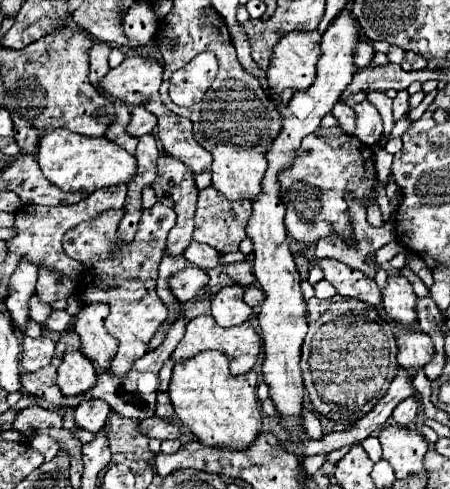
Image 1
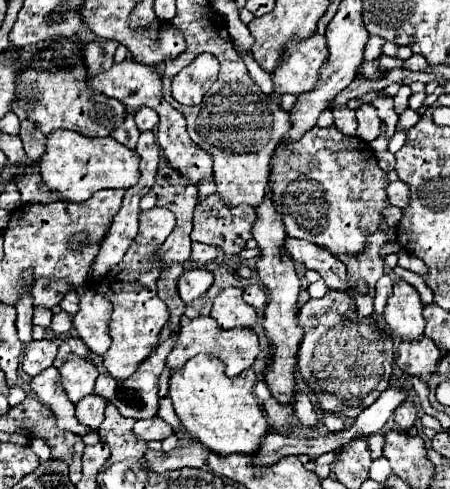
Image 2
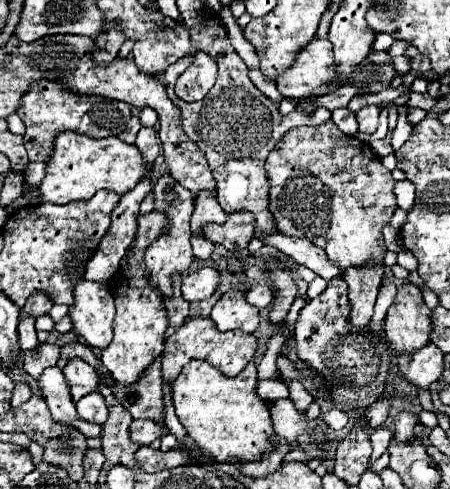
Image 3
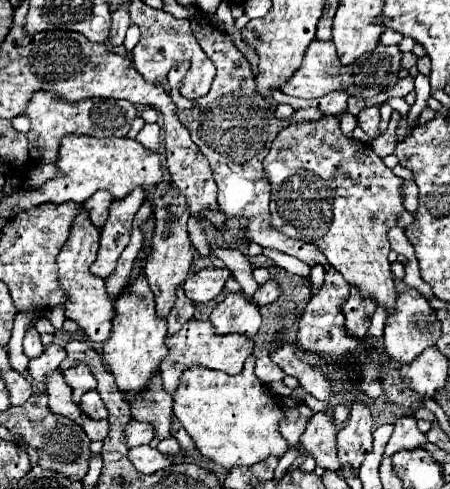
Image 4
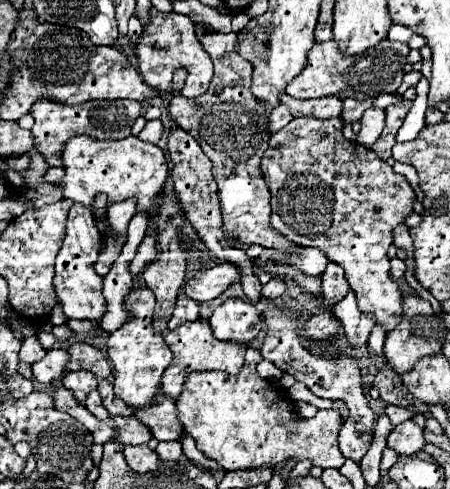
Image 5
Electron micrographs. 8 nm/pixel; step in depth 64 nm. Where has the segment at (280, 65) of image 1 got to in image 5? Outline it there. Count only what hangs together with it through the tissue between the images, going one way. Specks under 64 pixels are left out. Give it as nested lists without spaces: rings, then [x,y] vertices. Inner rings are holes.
[[[334,40],[314,44],[308,54],[308,64],[304,72],[300,72],[292,84],[288,84],[286,94],[298,100],[308,98],[324,98],[336,96],[340,100],[354,98],[354,100],[372,100],[380,94],[394,94],[404,78],[404,66],[408,60],[410,48],[406,42],[382,40],[376,48],[368,48],[368,52],[356,56],[344,56],[340,48],[336,48]]]

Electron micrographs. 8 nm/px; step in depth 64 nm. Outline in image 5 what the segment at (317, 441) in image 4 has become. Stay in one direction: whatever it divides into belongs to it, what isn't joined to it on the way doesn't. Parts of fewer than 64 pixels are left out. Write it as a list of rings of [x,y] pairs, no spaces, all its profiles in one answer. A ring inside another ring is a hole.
[[[248,346],[246,362],[234,376],[224,372],[188,374],[184,392],[176,400],[186,434],[196,440],[198,450],[216,460],[224,470],[276,468],[280,462],[290,460],[310,460],[314,466],[340,468],[344,464],[344,456],[340,456],[338,448],[338,430],[344,422],[340,412],[318,410],[312,420],[302,418],[280,386],[258,376],[256,364],[260,360],[258,348]]]

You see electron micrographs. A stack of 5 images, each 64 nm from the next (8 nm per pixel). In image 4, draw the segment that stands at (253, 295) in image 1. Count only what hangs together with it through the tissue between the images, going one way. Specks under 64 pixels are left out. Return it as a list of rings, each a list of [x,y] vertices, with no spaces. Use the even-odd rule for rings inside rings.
[[[268,280],[266,284],[262,284],[260,286],[260,290],[254,294],[254,302],[256,304],[270,304],[270,302],[274,302],[278,296],[282,294],[282,290],[280,290],[280,284],[276,282],[276,280]]]

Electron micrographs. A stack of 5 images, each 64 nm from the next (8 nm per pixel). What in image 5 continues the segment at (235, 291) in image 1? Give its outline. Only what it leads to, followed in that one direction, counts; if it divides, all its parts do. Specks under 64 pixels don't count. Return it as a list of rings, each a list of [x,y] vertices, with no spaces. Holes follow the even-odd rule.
[[[228,298],[214,310],[208,322],[218,340],[236,344],[250,344],[258,336],[262,326],[258,308],[240,298]]]

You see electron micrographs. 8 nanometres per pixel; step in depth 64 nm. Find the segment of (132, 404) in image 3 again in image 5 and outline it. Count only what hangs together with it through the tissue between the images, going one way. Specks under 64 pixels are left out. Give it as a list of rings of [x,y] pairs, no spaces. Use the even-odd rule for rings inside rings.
[[[160,392],[160,396],[156,396],[156,404],[152,408],[144,408],[140,412],[134,414],[136,418],[140,418],[154,434],[156,440],[176,440],[182,442],[184,436],[184,428],[178,420],[178,412],[176,412],[176,402],[168,396],[164,396]]]

